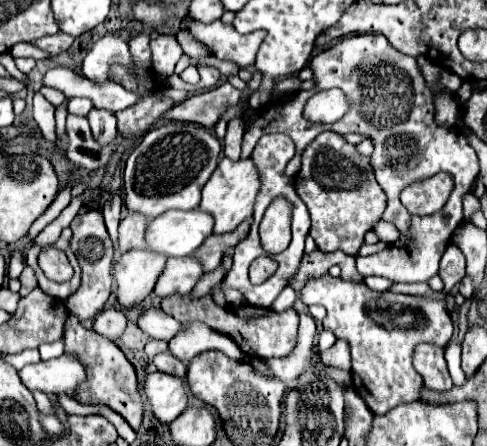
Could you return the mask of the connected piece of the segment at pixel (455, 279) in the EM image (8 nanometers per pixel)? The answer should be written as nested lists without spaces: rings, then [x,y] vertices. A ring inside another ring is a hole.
[[[450,244],[440,260],[440,272],[438,272],[438,276],[444,282],[444,292],[450,292],[464,278],[466,274],[464,268],[466,268],[464,254],[456,244]]]

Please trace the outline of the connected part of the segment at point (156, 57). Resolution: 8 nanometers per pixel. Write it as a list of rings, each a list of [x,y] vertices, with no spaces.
[[[162,34],[160,38],[150,40],[150,48],[152,48],[152,70],[156,74],[170,76],[174,72],[176,62],[182,56],[182,48],[176,42],[176,38]]]

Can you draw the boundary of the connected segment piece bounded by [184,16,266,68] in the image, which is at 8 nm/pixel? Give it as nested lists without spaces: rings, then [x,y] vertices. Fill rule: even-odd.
[[[184,16],[186,30],[204,46],[212,50],[212,54],[220,60],[230,60],[238,68],[254,66],[256,52],[260,44],[264,42],[266,32],[252,32],[252,34],[240,34],[232,24],[224,24],[222,20],[200,24],[198,20],[192,20],[190,16]]]

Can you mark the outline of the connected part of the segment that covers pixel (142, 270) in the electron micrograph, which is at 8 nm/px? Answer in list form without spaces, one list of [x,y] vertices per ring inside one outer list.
[[[150,248],[122,254],[114,272],[118,284],[118,302],[122,308],[138,306],[154,290],[158,276],[166,268],[166,260],[168,256],[150,252]]]

